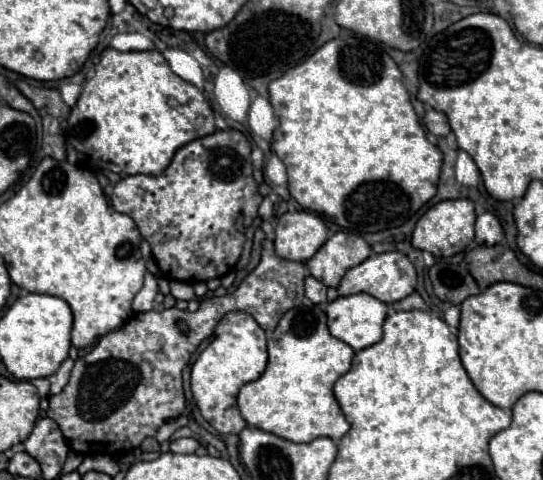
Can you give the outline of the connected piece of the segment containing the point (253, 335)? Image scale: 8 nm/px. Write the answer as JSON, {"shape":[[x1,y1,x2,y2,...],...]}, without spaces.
{"shape":[[229,312,215,328,213,342,191,368,191,392,201,416,219,434,239,434,247,422,237,408,239,388,257,380,267,366,267,340,263,328,247,312]]}

